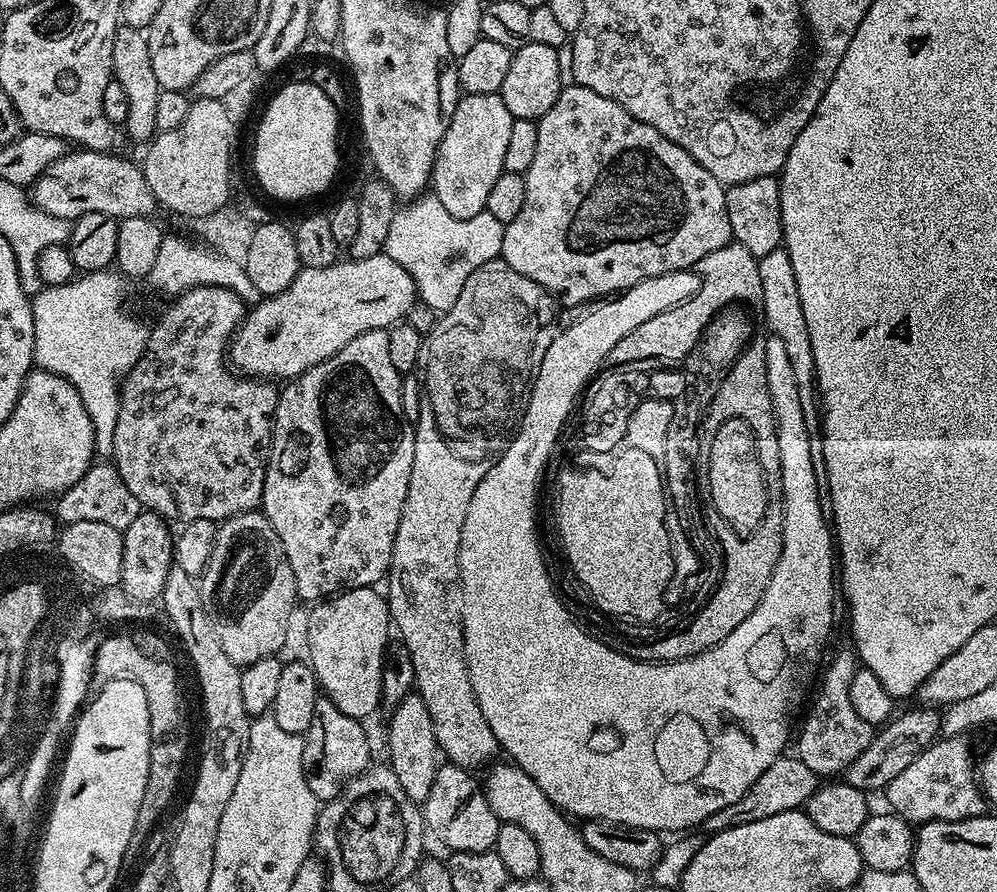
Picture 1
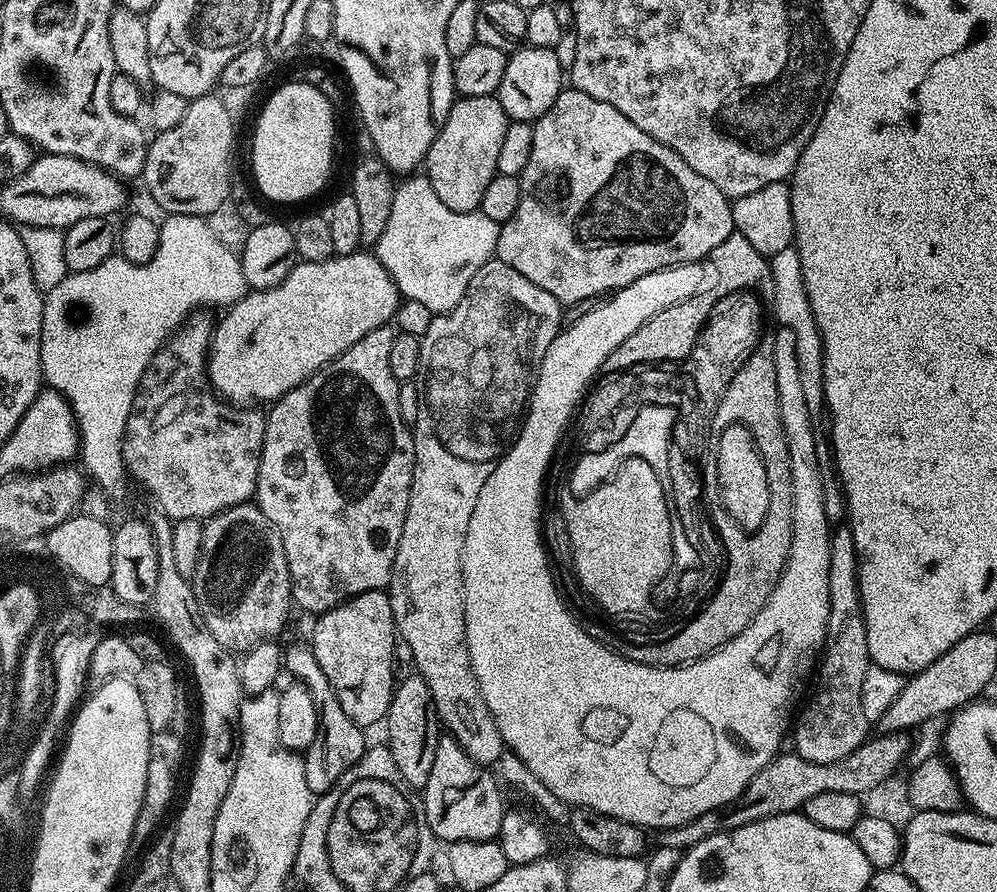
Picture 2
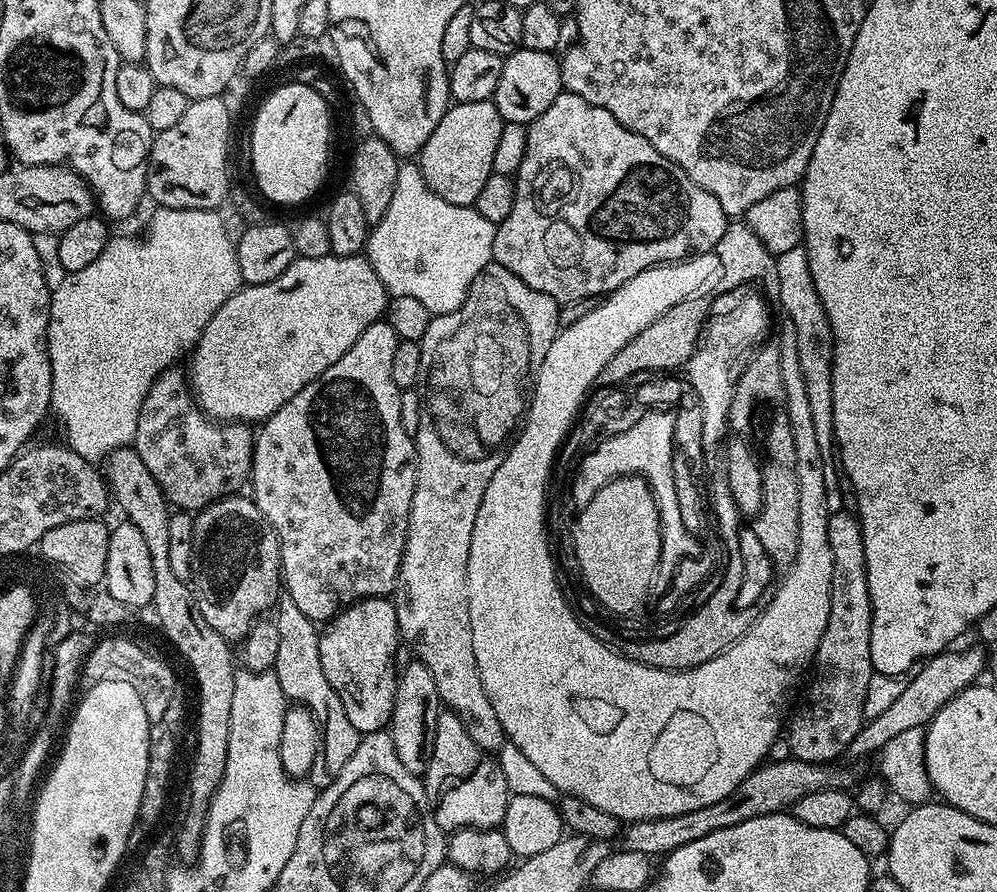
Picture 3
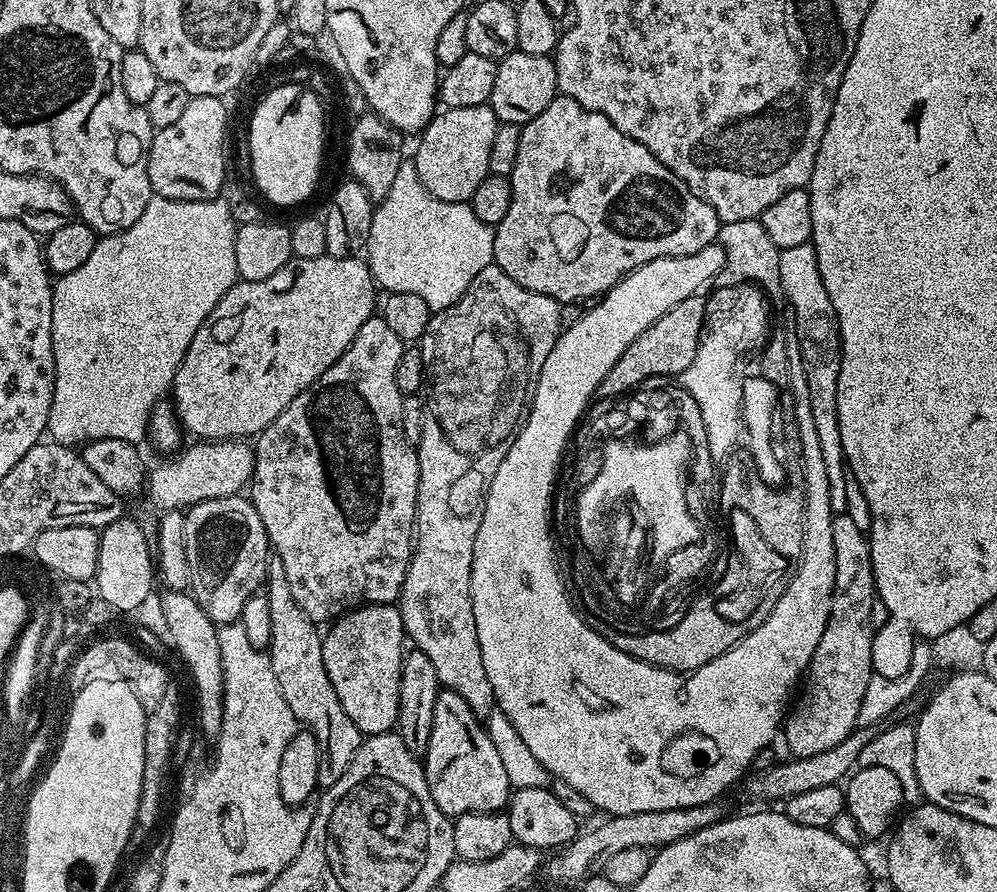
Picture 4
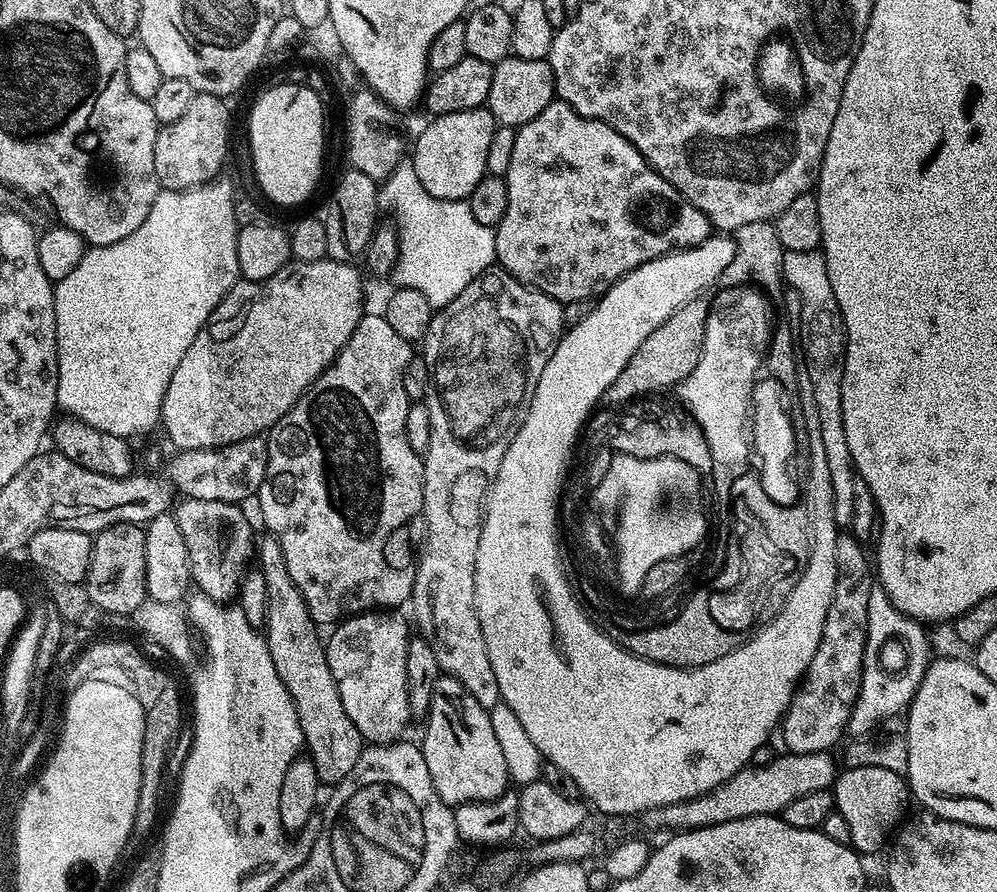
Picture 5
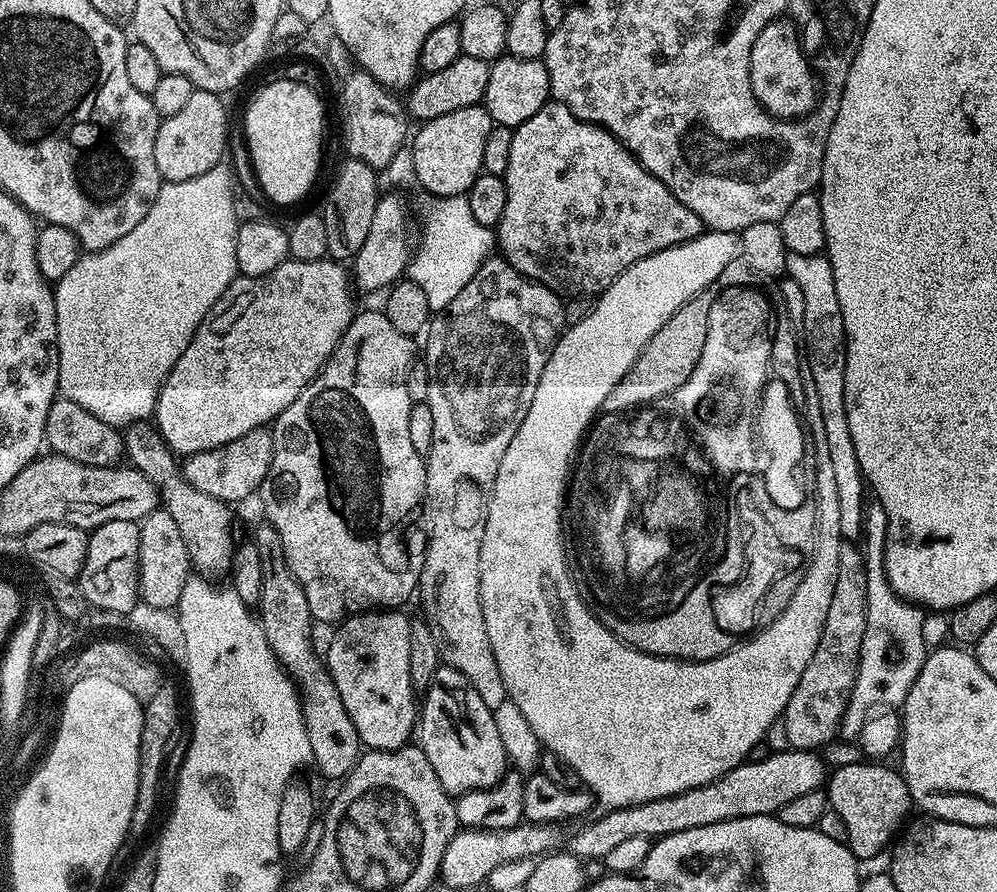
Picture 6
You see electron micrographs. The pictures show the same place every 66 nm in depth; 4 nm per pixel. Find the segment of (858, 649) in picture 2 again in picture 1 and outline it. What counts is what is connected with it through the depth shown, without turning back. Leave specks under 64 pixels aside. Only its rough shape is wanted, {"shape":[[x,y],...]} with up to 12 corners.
{"shape":[[845,646],[799,725],[795,755],[836,778],[870,746],[874,725],[850,702],[858,657]]}

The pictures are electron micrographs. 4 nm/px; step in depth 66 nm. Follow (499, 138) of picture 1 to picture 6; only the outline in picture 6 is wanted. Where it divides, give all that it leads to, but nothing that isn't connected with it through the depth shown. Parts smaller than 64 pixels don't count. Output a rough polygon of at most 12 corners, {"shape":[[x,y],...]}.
{"shape":[[480,104],[425,120],[412,176],[432,198],[463,196],[494,127]]}

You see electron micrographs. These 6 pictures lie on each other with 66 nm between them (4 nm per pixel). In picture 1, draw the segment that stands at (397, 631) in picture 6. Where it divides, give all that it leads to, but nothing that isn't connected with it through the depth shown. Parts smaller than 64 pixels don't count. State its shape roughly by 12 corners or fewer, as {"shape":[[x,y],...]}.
{"shape":[[337,592],[308,616],[321,693],[361,722],[381,707],[387,599]]}

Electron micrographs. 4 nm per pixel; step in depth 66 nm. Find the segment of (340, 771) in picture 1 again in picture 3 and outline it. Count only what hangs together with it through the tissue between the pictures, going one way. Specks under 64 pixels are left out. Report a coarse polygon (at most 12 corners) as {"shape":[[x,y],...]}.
{"shape":[[287,594],[275,673],[289,701],[322,718],[310,773],[323,790],[362,733],[322,671],[317,625]]}

